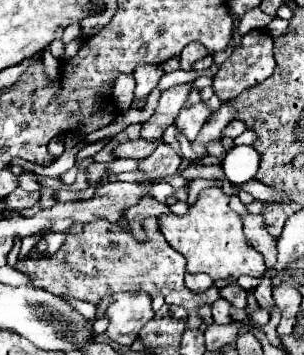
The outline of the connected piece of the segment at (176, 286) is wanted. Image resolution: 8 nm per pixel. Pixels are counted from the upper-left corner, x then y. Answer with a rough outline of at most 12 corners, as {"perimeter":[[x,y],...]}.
{"perimeter":[[99,219],[16,269],[34,287],[94,305],[108,293],[162,295],[198,310],[220,297],[184,285],[186,259],[146,225],[134,241]]}

